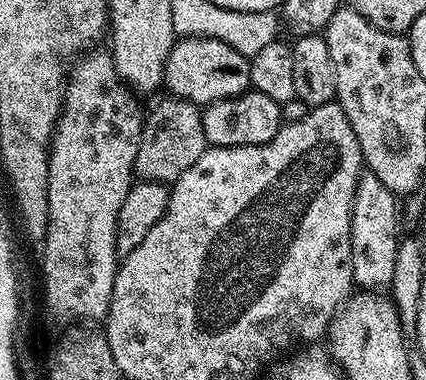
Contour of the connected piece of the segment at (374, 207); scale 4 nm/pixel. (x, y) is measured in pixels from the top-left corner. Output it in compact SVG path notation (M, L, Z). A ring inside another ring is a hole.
M370 173L360 175L353 197L351 214L351 273L356 288L372 293L390 288L393 281L393 265L397 261L399 235L399 207L397 197L377 177Z

